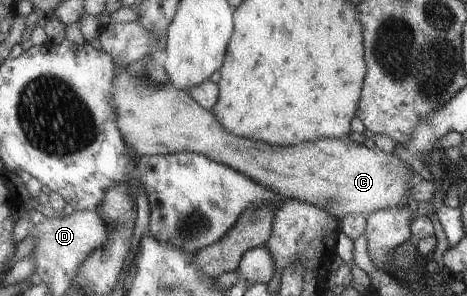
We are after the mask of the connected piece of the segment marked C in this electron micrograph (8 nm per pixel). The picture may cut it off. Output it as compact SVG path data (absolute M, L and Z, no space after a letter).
M141 58L128 66L117 66L116 75L119 79L119 93L113 93L115 97L113 101L117 101L117 113L121 113L119 131L137 157L197 152L212 158L215 162L240 170L247 177L273 188L284 198L297 198L317 207L327 206L337 219L352 213L364 213L368 217L369 214L385 208L404 208L413 203L408 201L412 185L418 183L423 176L428 176L427 173L418 173L408 163L390 153L382 152L377 148L373 151L369 150L365 145L350 138L325 137L292 146L278 146L229 133L212 110L206 110L192 94L185 90L178 90L172 84L172 79L164 68L163 62Z

